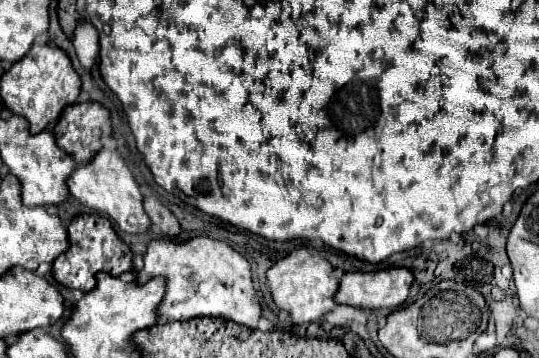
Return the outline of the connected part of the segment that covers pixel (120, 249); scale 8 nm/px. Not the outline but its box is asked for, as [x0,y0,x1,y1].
[52,215,132,291]

